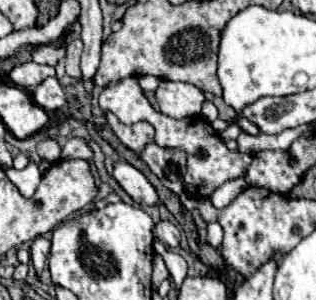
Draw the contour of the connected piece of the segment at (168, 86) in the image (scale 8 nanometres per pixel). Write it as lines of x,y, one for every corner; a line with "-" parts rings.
161,80
155,96
159,110
171,118
199,116
201,104
205,100
205,94
197,86
185,82
169,82
169,80

